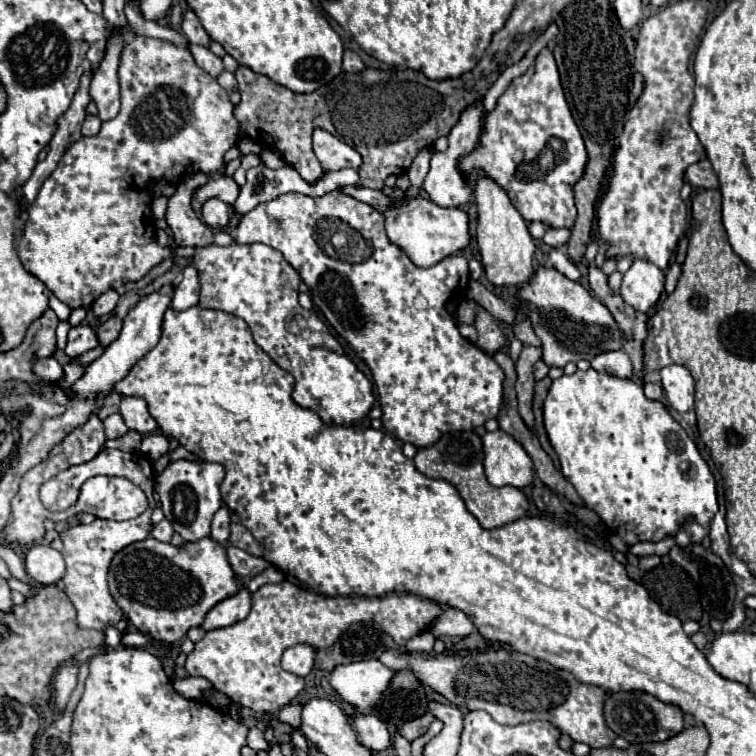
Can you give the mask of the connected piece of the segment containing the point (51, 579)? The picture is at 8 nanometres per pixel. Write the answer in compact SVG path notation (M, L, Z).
M34 544L28 552L26 552L26 572L28 576L38 582L38 584L56 584L58 580L62 580L66 566L64 566L64 558L58 550L46 546L46 544Z

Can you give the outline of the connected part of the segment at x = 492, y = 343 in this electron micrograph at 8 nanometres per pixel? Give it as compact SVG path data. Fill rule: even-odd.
M478 306L478 316L474 318L474 324L472 324L472 326L474 326L476 332L478 332L478 342L476 342L476 344L478 344L484 352L494 354L496 350L500 350L500 348L506 344L504 334L502 334L502 330L498 328L496 320L494 320L482 306Z

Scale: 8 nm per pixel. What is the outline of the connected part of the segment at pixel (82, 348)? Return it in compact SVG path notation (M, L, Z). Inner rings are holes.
M80 324L80 326L74 326L70 328L68 332L68 344L64 348L64 352L70 356L70 358L76 358L92 348L98 346L98 338L94 334L94 330L86 324Z

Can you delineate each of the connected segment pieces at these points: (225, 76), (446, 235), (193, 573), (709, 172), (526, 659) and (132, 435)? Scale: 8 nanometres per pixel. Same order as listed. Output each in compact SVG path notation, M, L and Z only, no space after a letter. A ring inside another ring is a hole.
M224 70L224 72L218 76L218 84L220 84L222 88L226 88L226 92L230 94L232 104L238 104L238 100L240 100L240 92L238 92L238 88L236 88L238 84L236 84L234 74L228 72L228 70Z
M422 196L410 200L404 198L390 206L386 212L386 232L390 240L398 244L420 268L434 266L442 258L452 256L470 244L468 214L460 208L442 208Z
M146 538L134 542L112 558L108 588L128 620L160 642L178 642L186 632L204 622L206 612L220 600L240 590L236 574L228 564L226 548L212 538L172 546Z
M700 160L686 168L686 180L696 188L718 188L718 178L708 160Z
M386 650L382 654L380 662L386 664L394 672L398 672L402 668L410 670L422 684L432 686L436 692L446 696L458 708L486 710L498 724L516 726L516 724L522 724L522 722L546 720L546 722L552 722L554 726L558 726L562 734L568 734L576 742L584 742L590 748L610 746L612 740L614 740L610 736L610 728L608 728L608 724L602 716L602 704L606 702L608 692L598 688L598 686L582 684L570 672L558 670L558 668L550 666L548 662L536 660L532 656L526 656L526 654L520 654L520 652L506 652L506 650L470 652L470 654L464 654L464 656L462 654L446 654L446 652L444 654L422 654L422 652L408 654L408 652L400 652L400 650Z
M128 430L126 436L118 438L118 440L106 440L108 448L118 448L124 452L140 452L140 442L142 442L142 434Z

